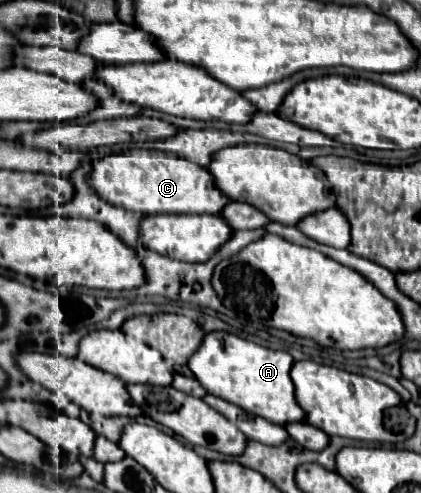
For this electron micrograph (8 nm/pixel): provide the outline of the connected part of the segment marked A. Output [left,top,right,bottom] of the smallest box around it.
[188,331,304,425]

